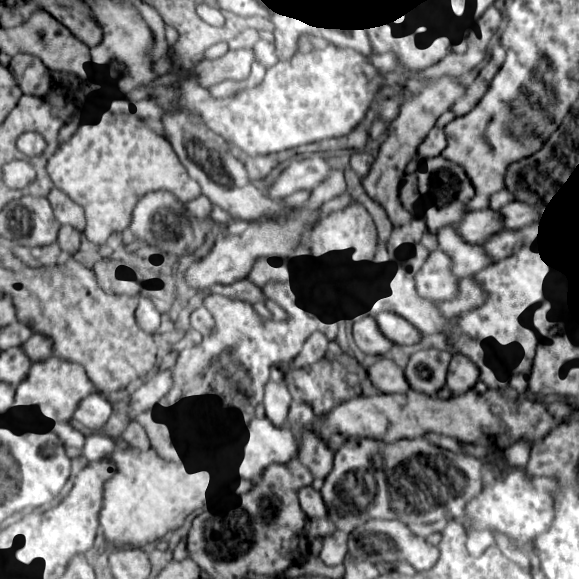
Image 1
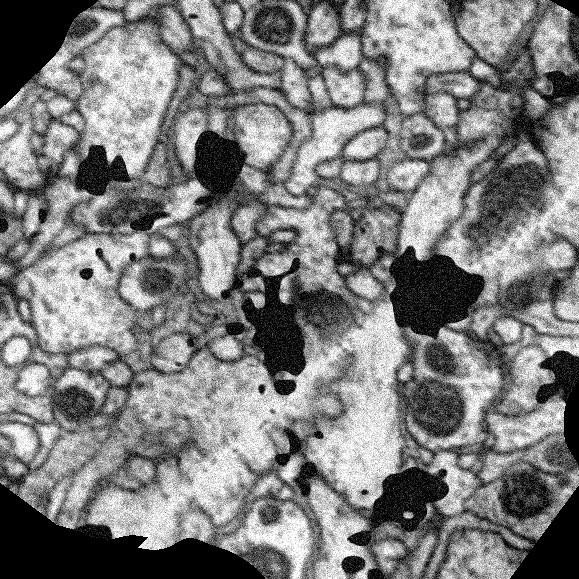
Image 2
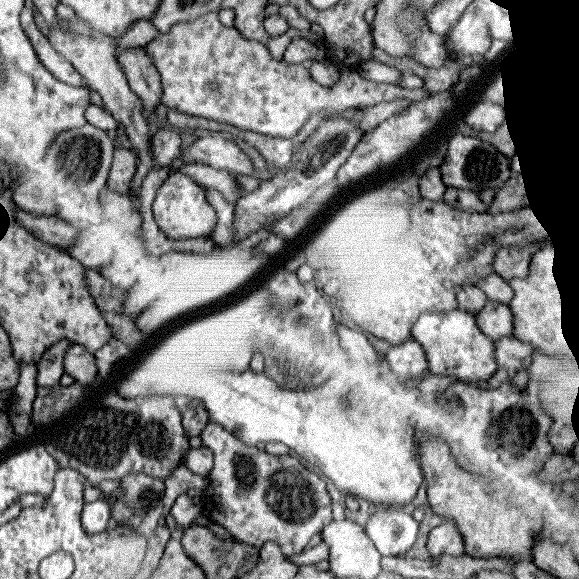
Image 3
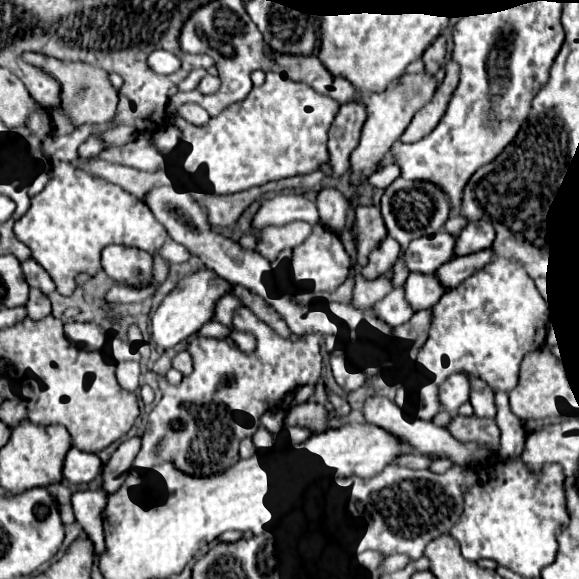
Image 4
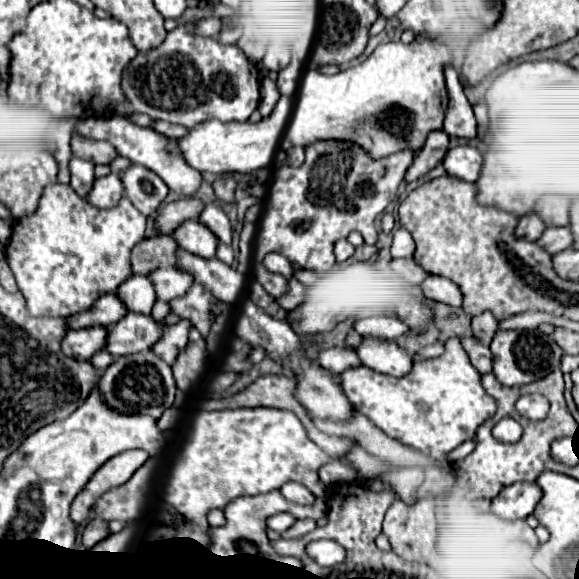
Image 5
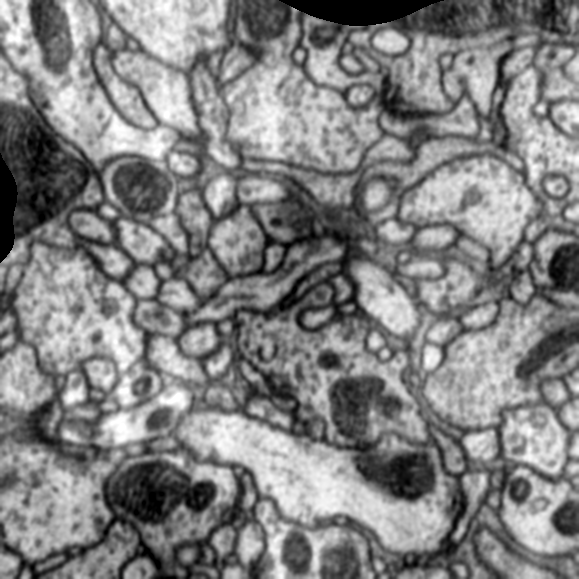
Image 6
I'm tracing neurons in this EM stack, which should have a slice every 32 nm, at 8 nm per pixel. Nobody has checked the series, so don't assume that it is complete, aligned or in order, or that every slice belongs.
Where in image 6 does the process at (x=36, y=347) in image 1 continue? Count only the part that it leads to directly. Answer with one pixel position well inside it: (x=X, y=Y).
(x=555, y=391)

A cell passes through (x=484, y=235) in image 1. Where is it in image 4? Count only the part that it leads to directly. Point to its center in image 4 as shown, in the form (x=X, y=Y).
(x=422, y=257)

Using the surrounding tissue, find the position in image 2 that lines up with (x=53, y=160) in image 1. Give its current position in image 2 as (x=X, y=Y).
(x=40, y=341)

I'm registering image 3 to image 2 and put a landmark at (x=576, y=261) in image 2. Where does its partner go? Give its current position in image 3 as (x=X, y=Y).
(x=92, y=533)

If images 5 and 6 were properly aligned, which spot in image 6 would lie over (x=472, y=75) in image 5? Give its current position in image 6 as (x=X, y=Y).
(x=482, y=532)

